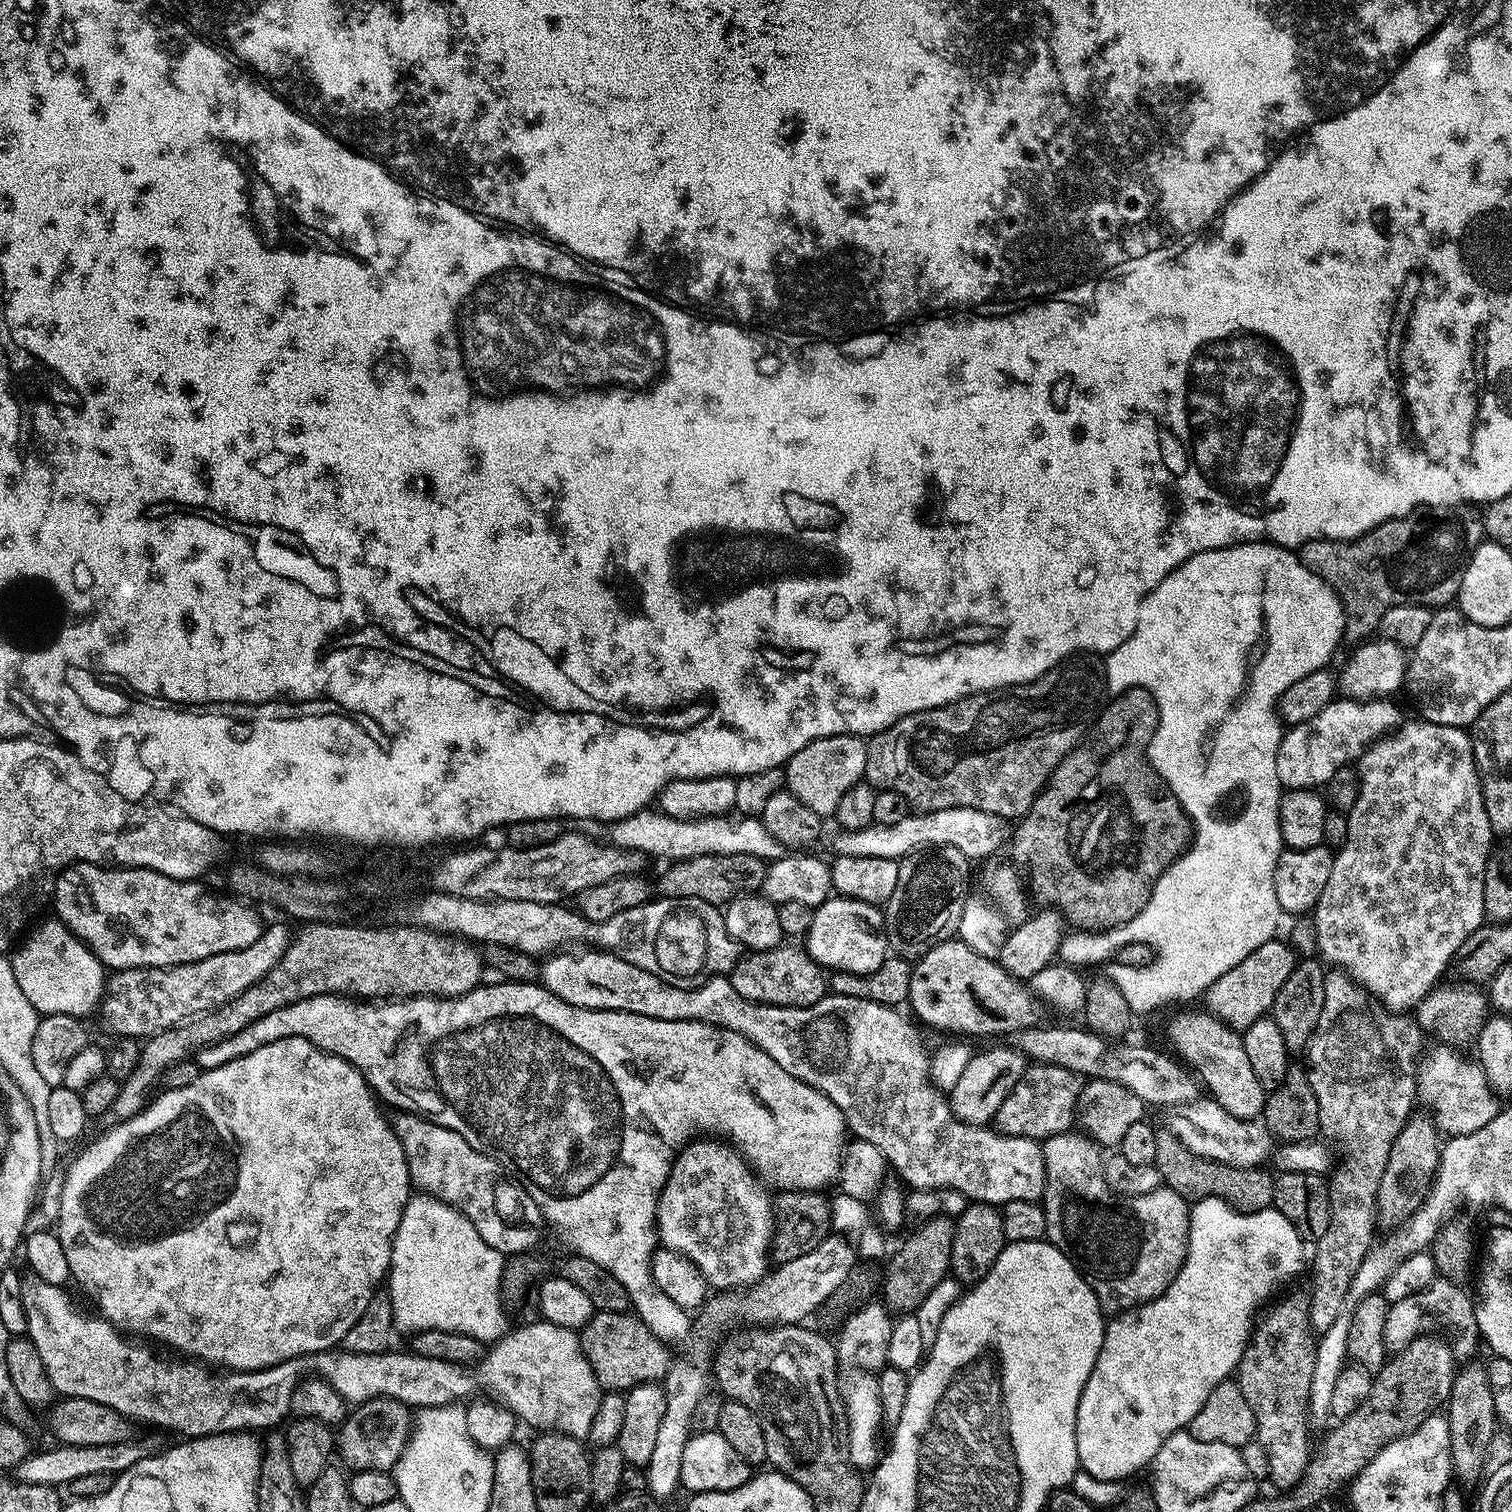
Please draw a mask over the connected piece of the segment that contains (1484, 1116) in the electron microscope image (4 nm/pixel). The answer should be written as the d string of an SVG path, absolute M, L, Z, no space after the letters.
M1437 1043L1435 1047L1419 1057L1415 1099L1429 1108L1427 1111L1433 1124L1445 1137L1469 1136L1474 1134L1474 1130L1482 1130L1486 1122L1496 1117L1498 1100L1486 1082L1479 1063L1471 1059L1462 1060L1455 1049L1447 1048L1445 1044Z

